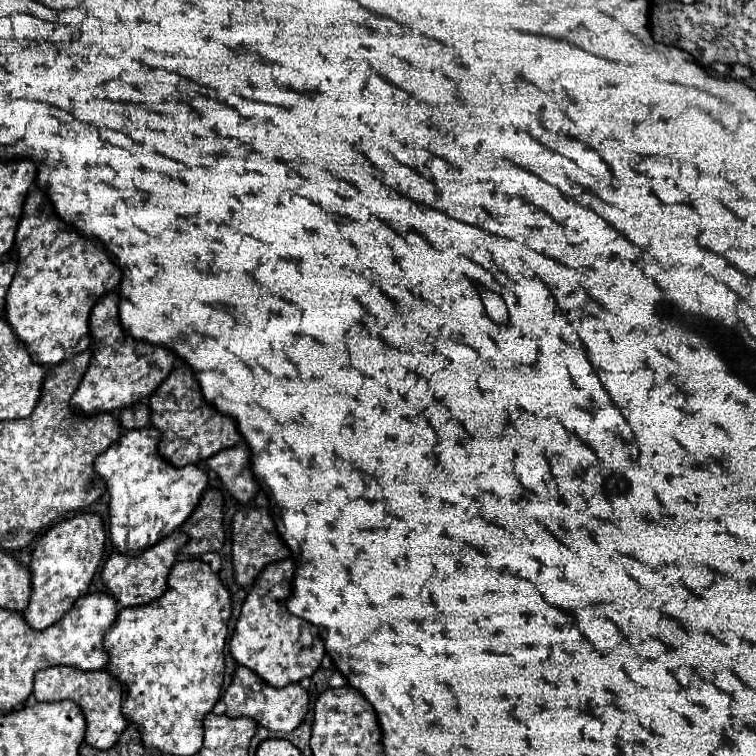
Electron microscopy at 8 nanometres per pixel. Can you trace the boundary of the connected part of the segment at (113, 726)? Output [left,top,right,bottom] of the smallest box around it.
[31,667,127,749]

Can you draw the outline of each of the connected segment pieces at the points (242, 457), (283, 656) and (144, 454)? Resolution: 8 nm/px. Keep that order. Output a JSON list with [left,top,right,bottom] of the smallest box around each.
[[207,443,259,503],[229,559,325,687],[95,427,207,555]]

